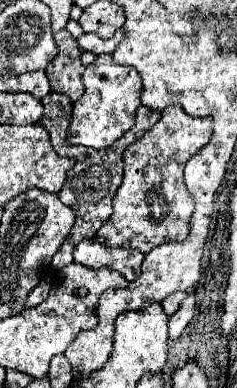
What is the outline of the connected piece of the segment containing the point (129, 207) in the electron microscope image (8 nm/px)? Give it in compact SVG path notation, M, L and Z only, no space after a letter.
M178 106L164 108L158 124L124 150L124 180L114 198L114 212L98 230L96 240L102 246L136 248L140 252L150 252L164 242L186 240L194 200L184 184L184 166L210 142L210 136L210 116L196 118Z

